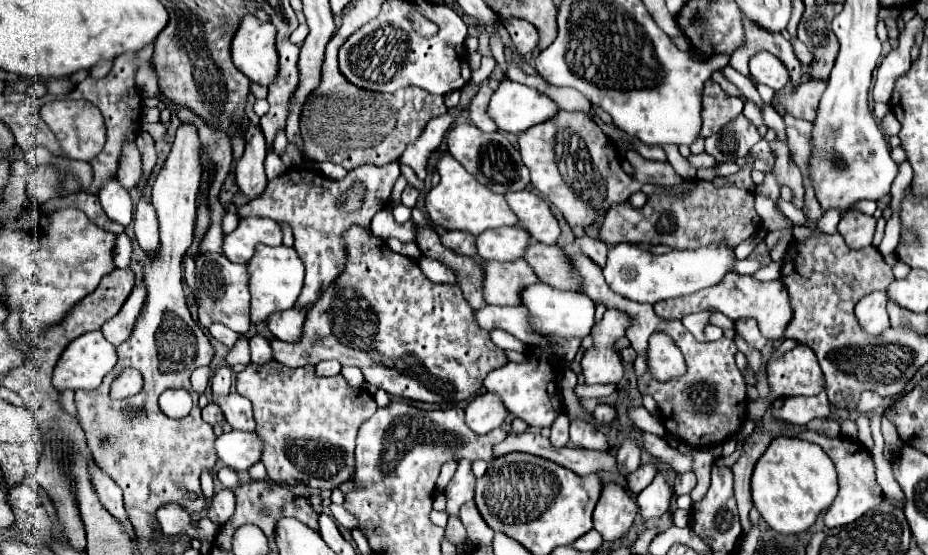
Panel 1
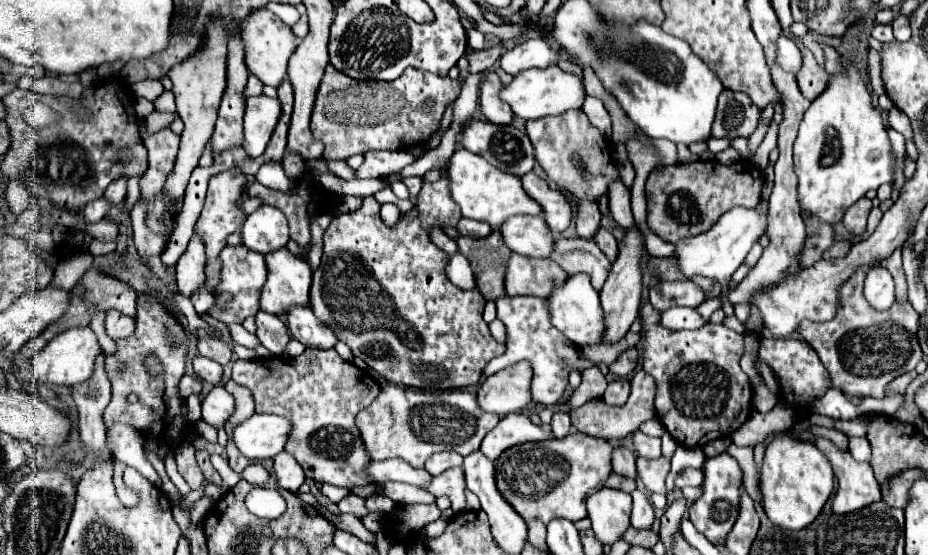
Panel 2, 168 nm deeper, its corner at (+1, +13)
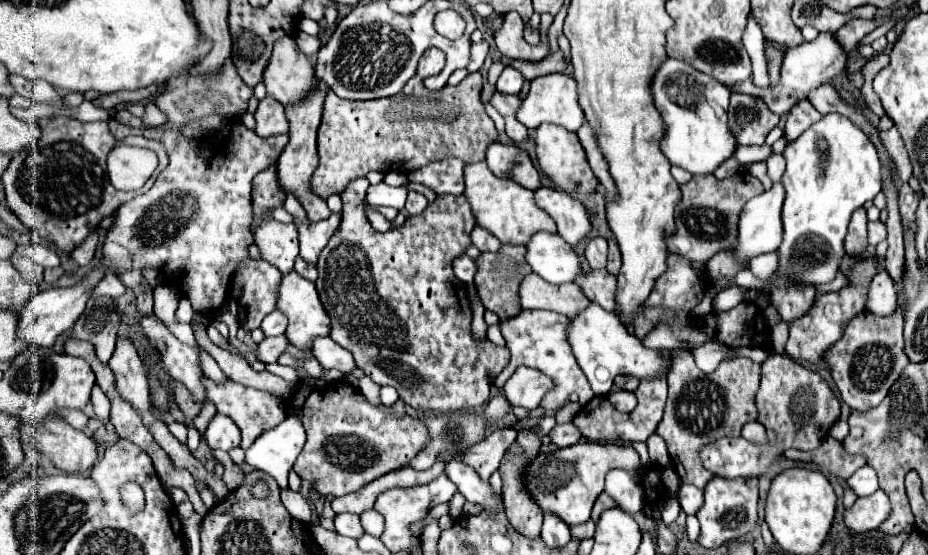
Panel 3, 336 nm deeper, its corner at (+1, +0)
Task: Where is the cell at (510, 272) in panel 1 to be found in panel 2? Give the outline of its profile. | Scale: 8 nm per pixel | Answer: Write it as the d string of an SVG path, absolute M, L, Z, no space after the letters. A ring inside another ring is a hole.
M512 254L506 270L506 294L550 298L552 290L566 282L566 278L568 274L554 260Z

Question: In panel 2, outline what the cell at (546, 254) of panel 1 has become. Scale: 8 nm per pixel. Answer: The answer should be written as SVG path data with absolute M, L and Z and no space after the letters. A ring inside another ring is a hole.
M560 238L550 258L556 260L570 276L580 272L588 274L596 290L602 290L604 280L610 272L608 258L602 254L602 250L592 240L584 240L584 238L574 238L574 240Z

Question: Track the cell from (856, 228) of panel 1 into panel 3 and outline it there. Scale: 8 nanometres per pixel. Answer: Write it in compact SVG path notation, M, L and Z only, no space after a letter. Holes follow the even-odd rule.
M856 209L852 219L850 219L850 225L848 225L848 235L846 235L846 241L844 241L844 249L848 255L852 257L858 257L866 251L868 247L868 241L866 241L866 209Z

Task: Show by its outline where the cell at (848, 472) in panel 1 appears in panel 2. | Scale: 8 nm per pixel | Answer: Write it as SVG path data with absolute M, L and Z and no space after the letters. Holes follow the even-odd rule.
M816 438L816 448L826 454L838 478L838 492L832 504L836 514L848 514L882 500L880 484L876 482L870 464L856 462L850 452L840 452L824 438Z

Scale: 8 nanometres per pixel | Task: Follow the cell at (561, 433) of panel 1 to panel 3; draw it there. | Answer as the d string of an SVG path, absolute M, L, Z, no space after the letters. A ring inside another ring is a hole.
M572 423L556 425L556 427L548 433L548 437L550 437L550 441L552 441L558 449L562 449L562 447L570 447L570 445L574 445L574 443L578 443L578 441L582 439L580 431L578 431Z

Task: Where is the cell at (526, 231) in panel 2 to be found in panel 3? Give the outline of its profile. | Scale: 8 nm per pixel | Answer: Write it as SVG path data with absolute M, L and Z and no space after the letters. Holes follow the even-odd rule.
M536 233L526 243L526 263L548 283L568 283L580 273L580 259L574 249L554 233Z

